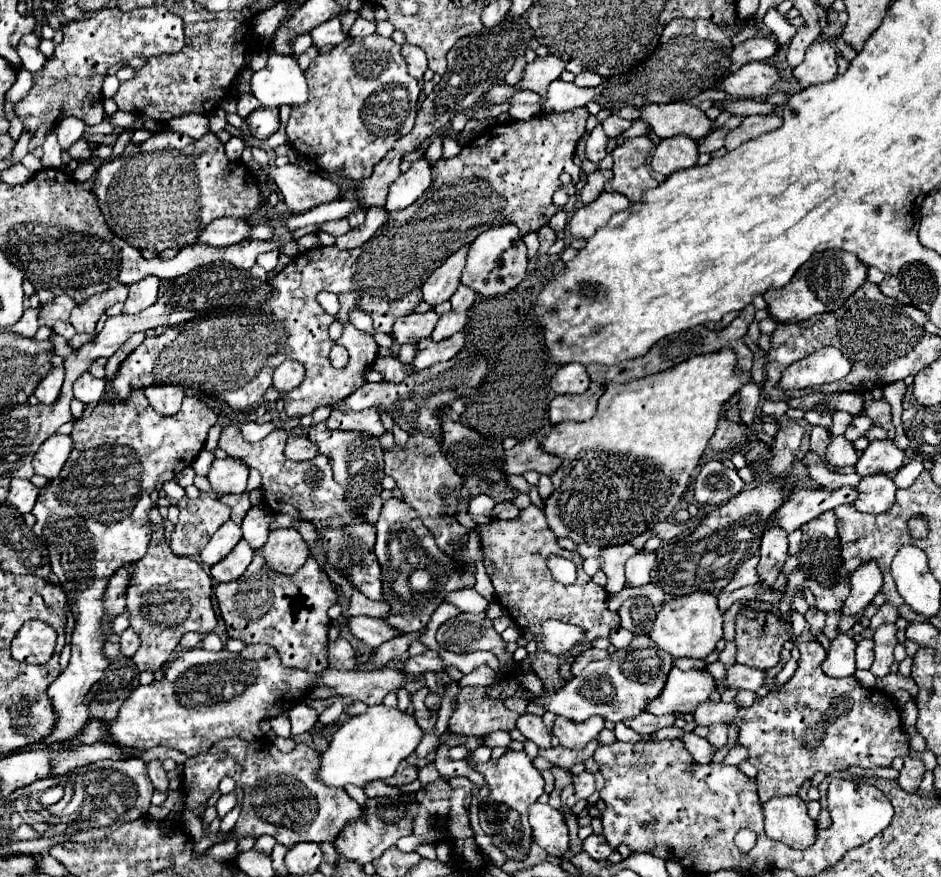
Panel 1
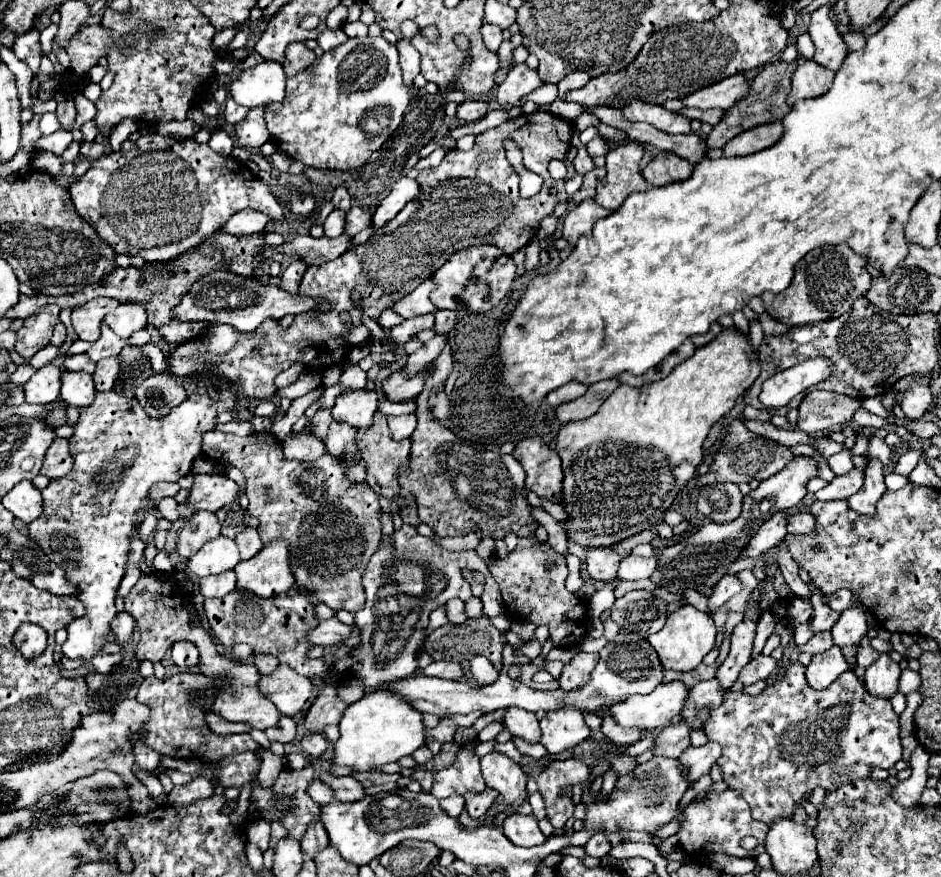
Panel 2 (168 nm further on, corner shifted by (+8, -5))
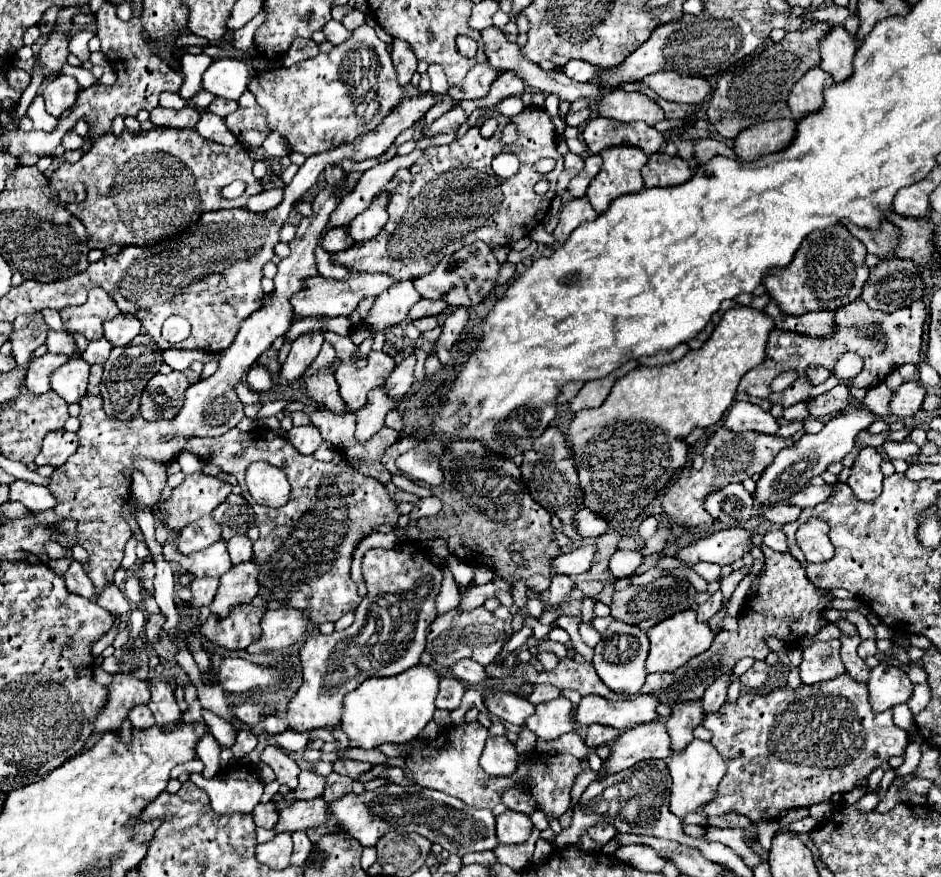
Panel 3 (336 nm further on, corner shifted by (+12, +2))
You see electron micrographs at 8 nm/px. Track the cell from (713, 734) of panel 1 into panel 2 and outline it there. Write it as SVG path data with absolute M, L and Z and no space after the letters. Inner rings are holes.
M709 741L703 747L693 747L689 745L683 755L679 757L679 761L683 761L685 769L687 769L687 781L693 783L697 781L703 773L709 773L713 763L721 757L721 745L715 741Z

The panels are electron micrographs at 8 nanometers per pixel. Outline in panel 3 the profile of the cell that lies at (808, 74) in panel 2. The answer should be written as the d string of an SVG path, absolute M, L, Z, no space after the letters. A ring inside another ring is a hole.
M821 68L809 70L793 88L789 98L789 108L793 114L793 120L799 122L799 118L805 118L817 110L823 108L823 90L833 84L833 78L823 72Z

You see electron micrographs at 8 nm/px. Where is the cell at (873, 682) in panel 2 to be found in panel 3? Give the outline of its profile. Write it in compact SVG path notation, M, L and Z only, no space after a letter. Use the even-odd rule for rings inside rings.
M881 662L871 670L867 686L873 712L891 710L897 704L907 702L913 694L913 684L907 678L907 674L901 668L891 666L887 662Z

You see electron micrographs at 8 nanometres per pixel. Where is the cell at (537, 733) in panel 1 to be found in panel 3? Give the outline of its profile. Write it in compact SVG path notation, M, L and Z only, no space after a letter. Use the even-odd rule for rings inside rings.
M495 690L483 702L485 702L489 714L493 714L505 722L519 724L519 726L525 724L525 720L533 714L533 708L535 708L527 698L519 698L505 690Z

